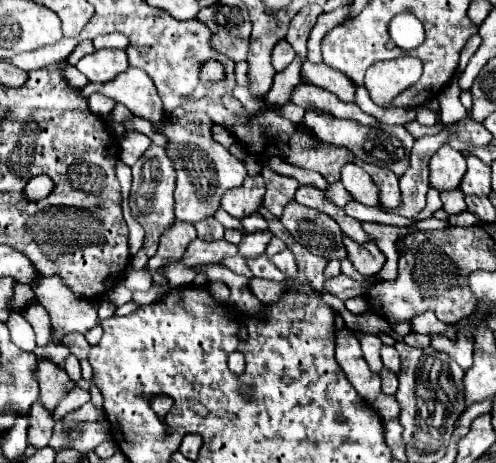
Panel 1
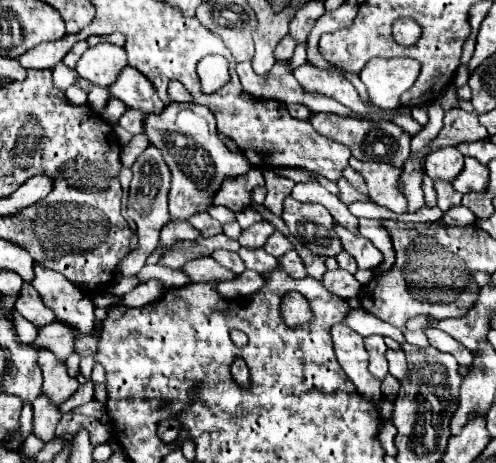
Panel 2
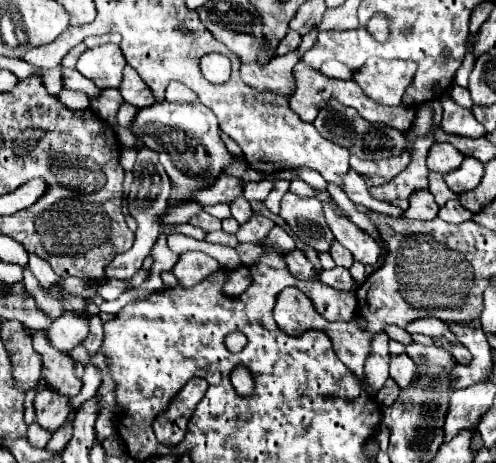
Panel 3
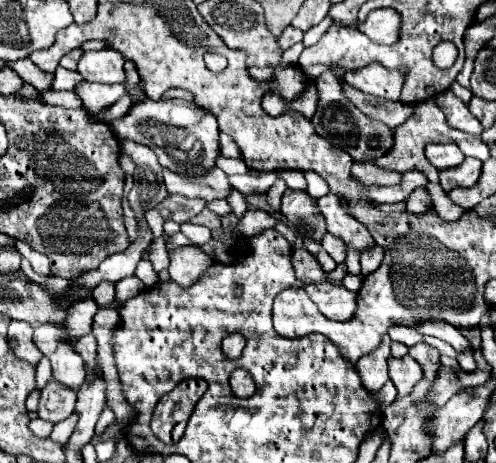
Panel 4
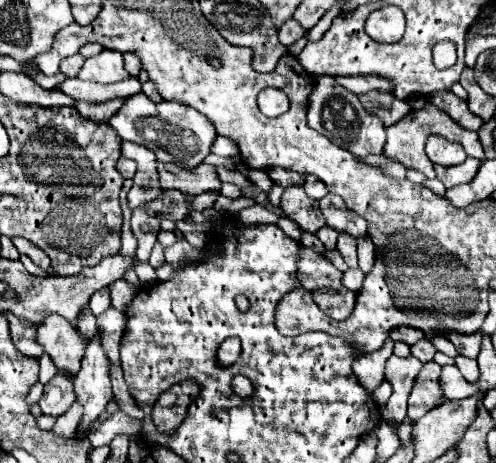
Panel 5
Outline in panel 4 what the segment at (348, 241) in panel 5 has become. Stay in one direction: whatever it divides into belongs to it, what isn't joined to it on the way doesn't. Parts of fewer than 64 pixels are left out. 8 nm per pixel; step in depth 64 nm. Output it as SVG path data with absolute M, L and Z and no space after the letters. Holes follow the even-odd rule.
M346 246L346 268L348 268L348 272L352 272L352 274L360 274L360 262L358 262L358 252L354 250L354 248L350 248L350 246Z

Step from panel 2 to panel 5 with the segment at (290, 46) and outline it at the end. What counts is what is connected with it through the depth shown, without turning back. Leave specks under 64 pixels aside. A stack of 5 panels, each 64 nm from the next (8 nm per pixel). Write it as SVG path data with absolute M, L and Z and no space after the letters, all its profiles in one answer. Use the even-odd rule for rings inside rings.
M290 18L284 26L280 26L280 34L278 34L278 38L280 38L282 44L290 46L290 44L296 42L298 38L302 38L304 34L306 34L306 30L304 30L294 18Z

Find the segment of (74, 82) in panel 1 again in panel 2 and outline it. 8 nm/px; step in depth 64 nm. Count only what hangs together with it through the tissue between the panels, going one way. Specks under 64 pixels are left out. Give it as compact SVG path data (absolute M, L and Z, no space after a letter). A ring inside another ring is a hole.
M60 62L60 64L52 70L52 76L54 76L54 84L56 84L56 88L66 90L68 86L74 84L74 80L76 80L78 74L76 74L74 70L70 70L64 62Z

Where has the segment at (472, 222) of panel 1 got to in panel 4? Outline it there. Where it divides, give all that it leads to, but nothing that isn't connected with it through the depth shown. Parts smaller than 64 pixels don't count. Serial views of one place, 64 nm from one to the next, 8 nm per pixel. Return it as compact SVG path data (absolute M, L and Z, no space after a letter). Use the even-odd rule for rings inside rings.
M428 182L426 190L430 192L430 196L432 196L434 204L436 204L436 210L440 212L442 218L446 218L446 220L458 220L458 216L464 214L464 208L456 206L452 200L448 200L448 196L446 196L446 192L444 192L444 188L440 184Z

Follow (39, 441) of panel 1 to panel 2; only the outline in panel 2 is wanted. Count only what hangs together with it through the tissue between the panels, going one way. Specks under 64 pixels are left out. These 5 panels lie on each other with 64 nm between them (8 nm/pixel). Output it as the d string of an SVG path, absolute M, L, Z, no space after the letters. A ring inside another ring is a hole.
M40 394L32 402L32 408L34 408L34 434L40 436L44 442L52 440L56 426L62 418L60 408L56 404L52 404L52 400L46 394Z

